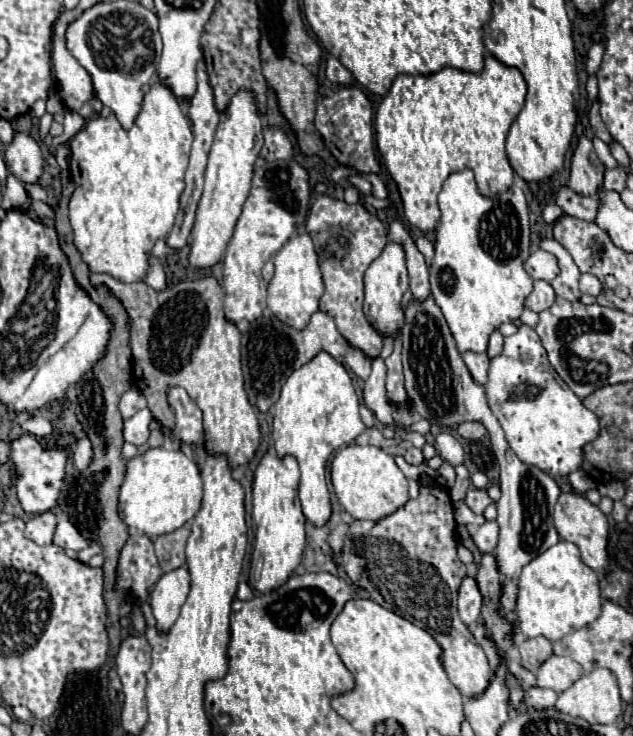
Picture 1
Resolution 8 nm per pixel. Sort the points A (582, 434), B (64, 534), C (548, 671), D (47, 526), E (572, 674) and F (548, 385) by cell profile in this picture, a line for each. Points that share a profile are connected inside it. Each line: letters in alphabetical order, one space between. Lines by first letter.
A F
B
C E
D

